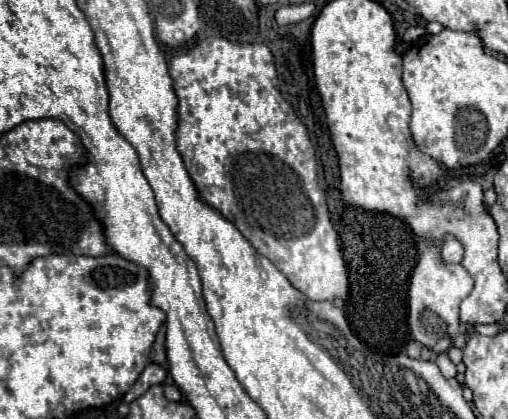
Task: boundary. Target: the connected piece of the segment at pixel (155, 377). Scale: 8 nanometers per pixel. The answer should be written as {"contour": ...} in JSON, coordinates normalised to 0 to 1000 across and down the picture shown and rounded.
{"contour":[[[295,866],[280,895],[276,895],[276,914],[283,924],[295,924],[295,919],[307,919],[307,914],[323,914],[327,909],[327,881],[319,871],[307,871],[307,866]]]}

